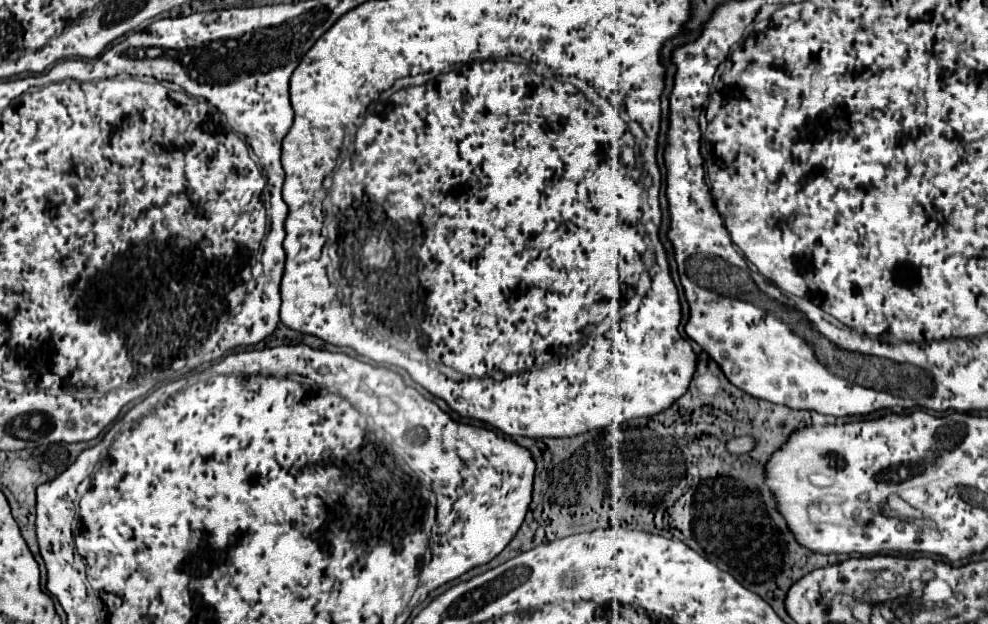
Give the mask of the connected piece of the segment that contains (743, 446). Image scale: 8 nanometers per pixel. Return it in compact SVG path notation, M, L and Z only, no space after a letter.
M751 436L733 438L727 442L727 448L733 454L745 454L745 452L751 452L751 448L755 448L755 440L751 440Z

